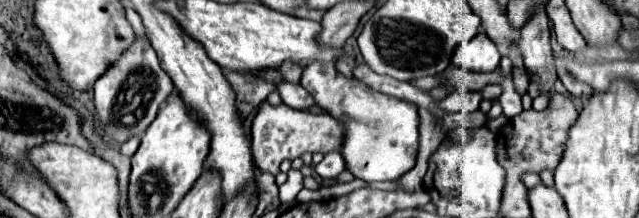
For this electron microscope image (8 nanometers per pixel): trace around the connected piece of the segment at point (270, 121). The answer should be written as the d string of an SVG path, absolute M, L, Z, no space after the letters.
M267 101L261 103L255 119L253 119L253 157L259 169L269 171L273 175L279 173L279 165L283 159L295 159L301 157L303 153L329 153L335 149L341 149L343 139L345 139L345 127L339 119L329 117L329 113L307 113L299 109L289 109L287 105L273 107Z

